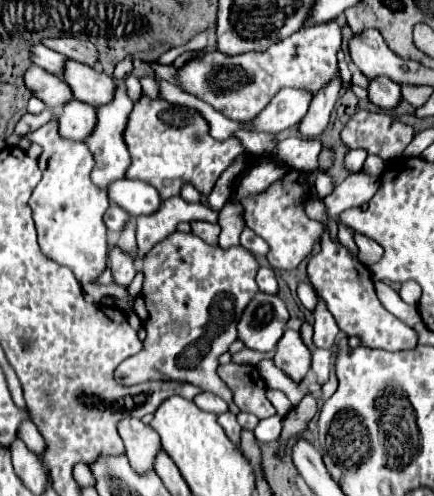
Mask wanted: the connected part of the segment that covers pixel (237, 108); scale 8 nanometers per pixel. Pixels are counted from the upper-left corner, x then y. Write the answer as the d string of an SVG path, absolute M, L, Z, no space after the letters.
M335 18L333 22L301 28L289 38L269 46L265 52L245 52L235 56L221 54L219 50L209 52L205 58L185 62L175 78L185 92L211 104L223 116L245 122L255 118L281 86L307 88L313 94L325 86L337 72L337 52L341 50L343 38L341 28L343 26Z

